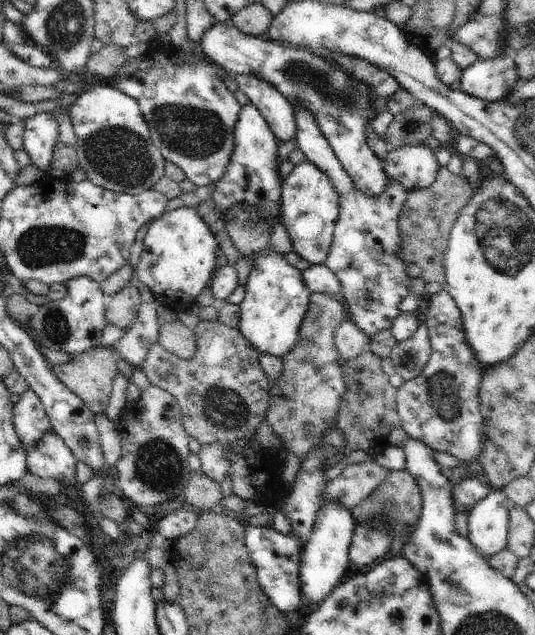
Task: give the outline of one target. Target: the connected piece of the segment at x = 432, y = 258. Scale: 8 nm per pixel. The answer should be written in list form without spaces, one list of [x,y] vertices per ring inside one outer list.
[[[440,166],[436,181],[421,190],[408,192],[399,217],[401,235],[401,260],[416,263],[422,267],[421,278],[425,283],[445,285],[445,255],[451,229],[460,215],[462,208],[476,193],[469,181],[460,174],[453,174],[447,166]]]

